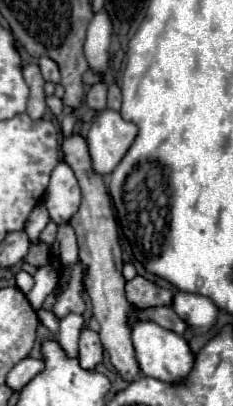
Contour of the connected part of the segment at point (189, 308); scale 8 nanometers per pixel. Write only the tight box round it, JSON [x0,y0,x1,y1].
[173,293,217,333]

